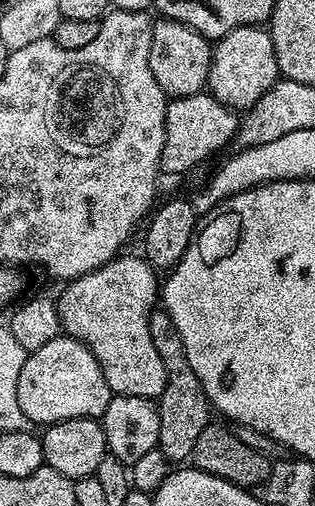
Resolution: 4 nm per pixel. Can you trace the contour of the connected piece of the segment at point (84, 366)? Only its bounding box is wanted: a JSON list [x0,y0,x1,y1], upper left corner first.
[17,334,113,426]

